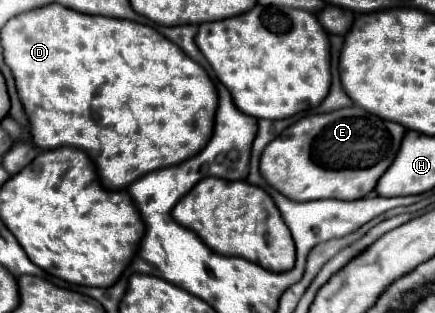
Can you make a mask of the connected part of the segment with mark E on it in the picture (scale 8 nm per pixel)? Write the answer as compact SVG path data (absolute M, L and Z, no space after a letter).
M362 107L306 115L274 141L260 159L262 177L292 201L360 199L368 195L398 153L406 129L400 123L370 115Z

